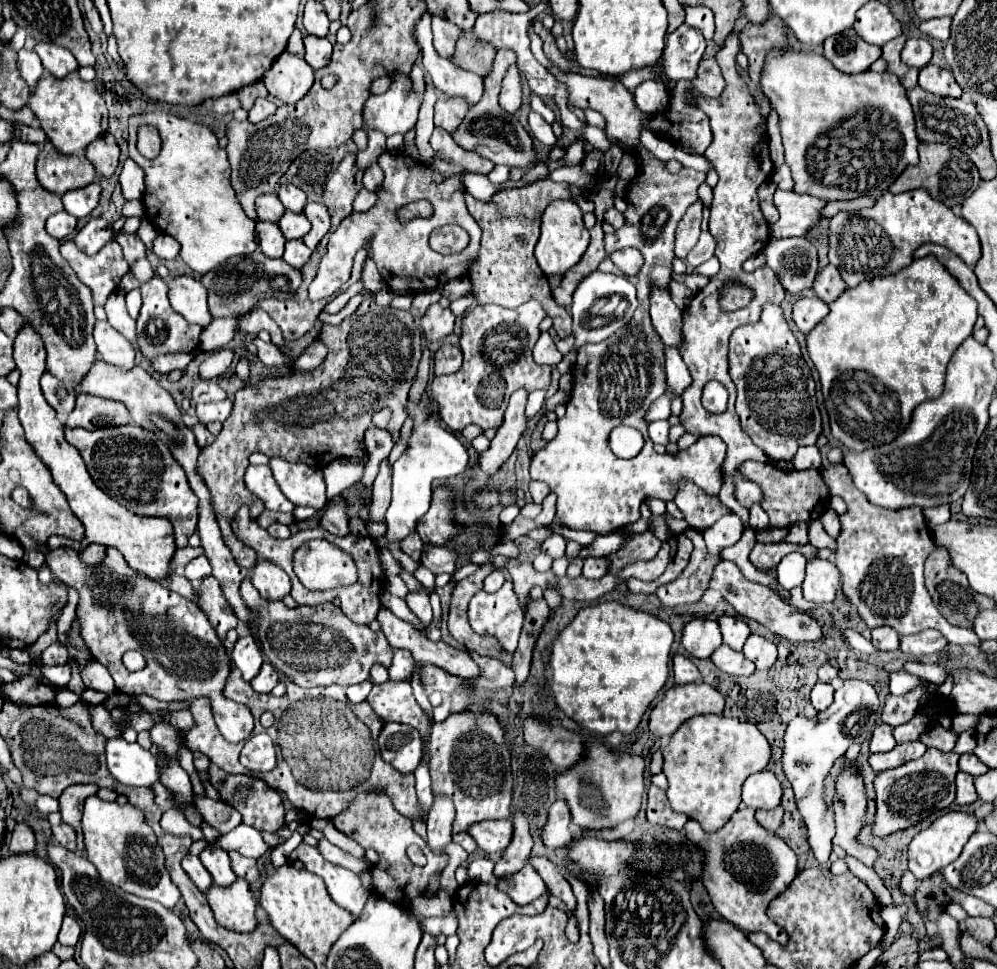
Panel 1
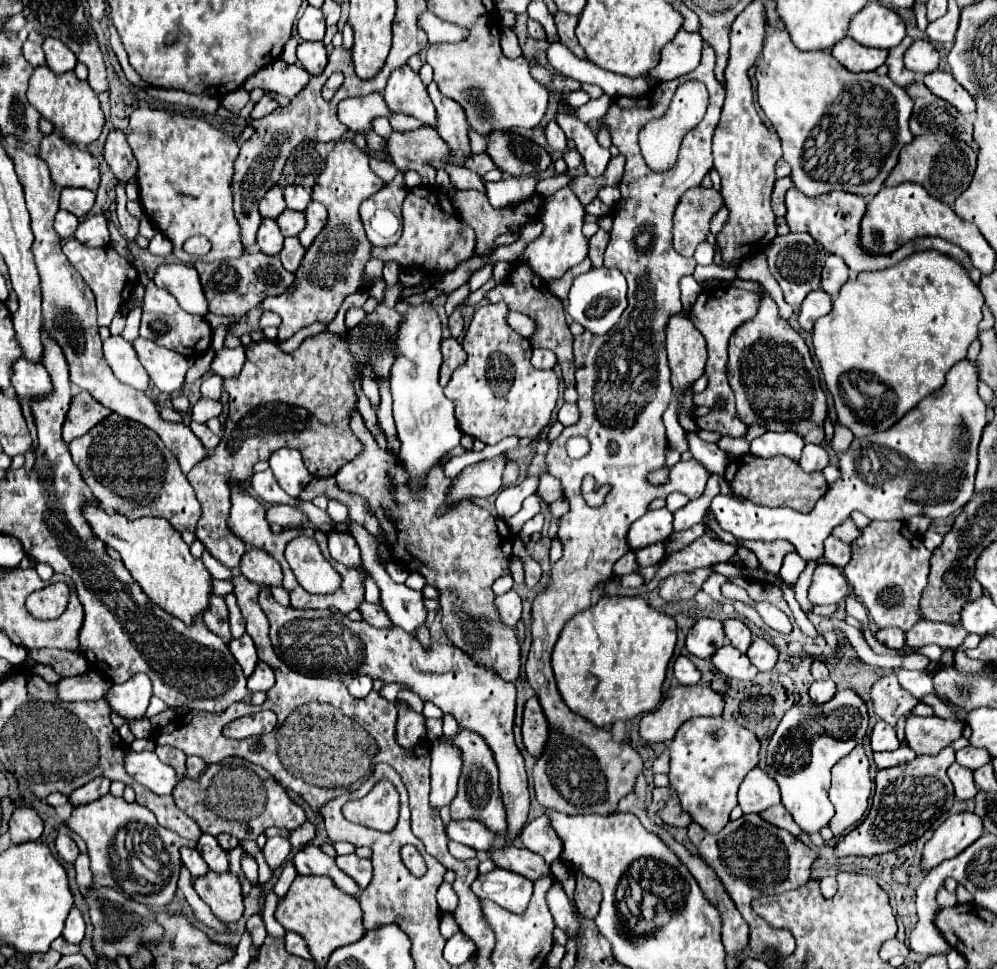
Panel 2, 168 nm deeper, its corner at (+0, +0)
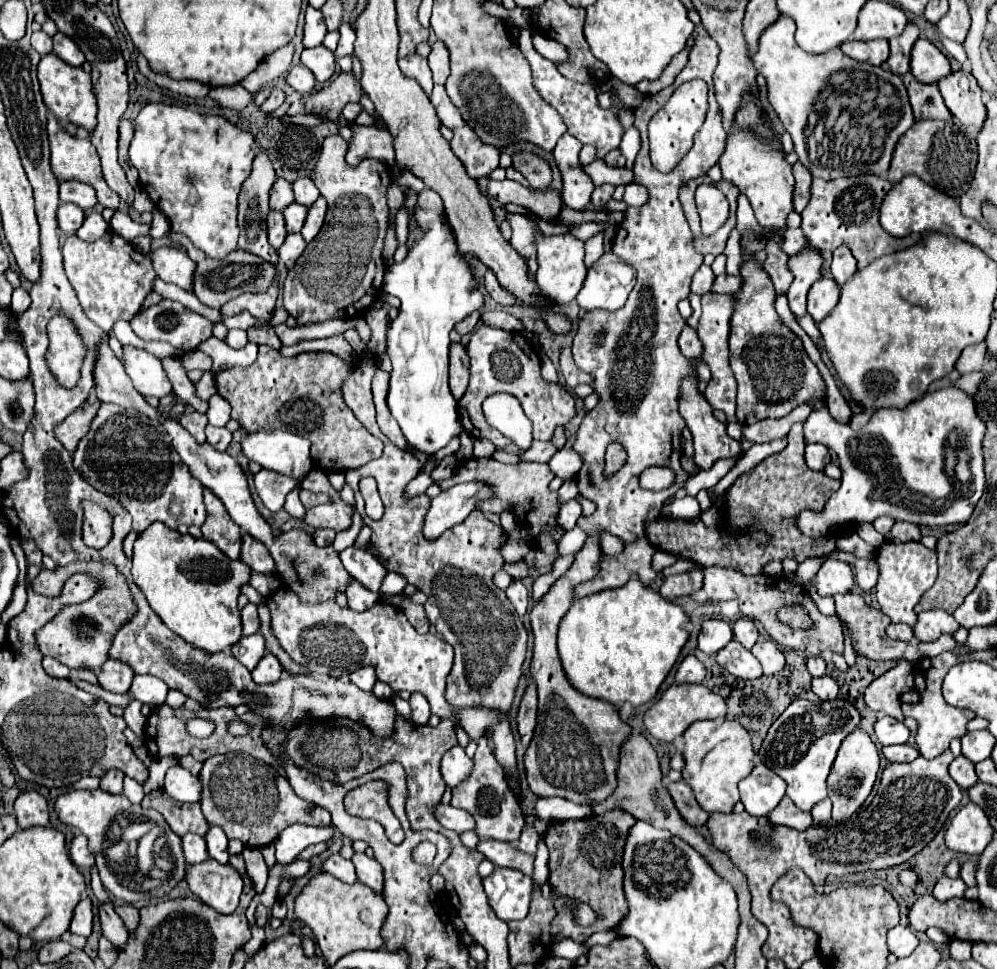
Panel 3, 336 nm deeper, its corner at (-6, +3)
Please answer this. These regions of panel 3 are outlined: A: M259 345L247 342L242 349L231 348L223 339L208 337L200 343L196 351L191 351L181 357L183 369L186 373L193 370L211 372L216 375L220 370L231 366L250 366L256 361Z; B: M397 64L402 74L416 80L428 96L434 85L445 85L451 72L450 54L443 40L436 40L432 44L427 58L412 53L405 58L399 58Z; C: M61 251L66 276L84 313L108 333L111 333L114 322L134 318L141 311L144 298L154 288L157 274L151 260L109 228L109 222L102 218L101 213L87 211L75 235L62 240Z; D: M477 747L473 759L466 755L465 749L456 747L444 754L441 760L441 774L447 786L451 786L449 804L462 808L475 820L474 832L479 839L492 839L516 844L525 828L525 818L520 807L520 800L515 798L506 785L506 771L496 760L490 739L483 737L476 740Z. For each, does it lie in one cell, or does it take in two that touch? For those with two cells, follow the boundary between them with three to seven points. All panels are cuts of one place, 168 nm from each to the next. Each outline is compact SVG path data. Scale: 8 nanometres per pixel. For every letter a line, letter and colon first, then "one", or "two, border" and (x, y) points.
A: two, border (198, 349), (203, 351), (212, 360), (211, 371)
B: two, border (427, 58), (431, 80), (435, 84)
C: two, border (108, 227), (100, 237), (89, 242), (75, 235)
D: two, border (473, 759), (470, 771), (451, 787)

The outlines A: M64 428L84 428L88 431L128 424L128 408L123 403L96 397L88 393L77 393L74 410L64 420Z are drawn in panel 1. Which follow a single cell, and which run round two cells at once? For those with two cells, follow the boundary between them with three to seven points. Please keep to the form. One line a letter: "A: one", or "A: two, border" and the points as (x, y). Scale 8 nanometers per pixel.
A: one

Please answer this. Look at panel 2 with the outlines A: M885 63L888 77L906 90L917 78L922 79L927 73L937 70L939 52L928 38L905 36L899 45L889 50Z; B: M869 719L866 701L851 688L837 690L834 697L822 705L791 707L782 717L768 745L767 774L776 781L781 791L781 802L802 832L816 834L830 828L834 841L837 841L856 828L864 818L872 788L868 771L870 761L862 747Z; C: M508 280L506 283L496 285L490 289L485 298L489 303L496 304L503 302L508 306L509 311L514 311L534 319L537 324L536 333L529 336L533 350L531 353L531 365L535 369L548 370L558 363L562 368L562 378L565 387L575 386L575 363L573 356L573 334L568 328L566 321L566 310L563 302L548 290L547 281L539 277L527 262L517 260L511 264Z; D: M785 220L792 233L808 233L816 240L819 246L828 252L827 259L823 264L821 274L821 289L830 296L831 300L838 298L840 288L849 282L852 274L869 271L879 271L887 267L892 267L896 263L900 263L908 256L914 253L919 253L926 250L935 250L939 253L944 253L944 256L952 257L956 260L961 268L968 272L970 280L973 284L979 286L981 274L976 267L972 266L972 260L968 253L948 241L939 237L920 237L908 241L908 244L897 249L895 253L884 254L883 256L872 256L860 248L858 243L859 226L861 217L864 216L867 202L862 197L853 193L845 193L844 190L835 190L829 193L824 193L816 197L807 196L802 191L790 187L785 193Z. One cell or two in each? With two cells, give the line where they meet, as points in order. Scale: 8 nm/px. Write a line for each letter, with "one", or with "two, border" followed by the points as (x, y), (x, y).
A: two, border (915, 40), (903, 53), (902, 62), (917, 77)
B: two, border (861, 742), (831, 769), (830, 786), (827, 794), (834, 813), (828, 825), (829, 827)
C: two, border (533, 347), (542, 346), (548, 348), (555, 355), (557, 362)
D: two, border (828, 253), (837, 254), (850, 273)

